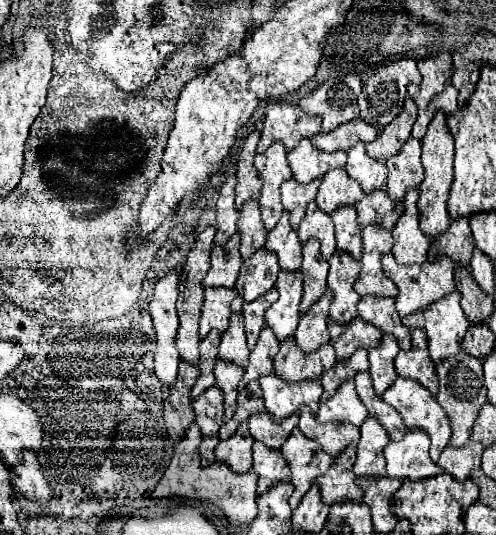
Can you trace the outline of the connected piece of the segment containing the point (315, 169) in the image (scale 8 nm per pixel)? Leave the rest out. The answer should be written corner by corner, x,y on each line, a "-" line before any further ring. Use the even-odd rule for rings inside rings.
304,138
292,152
288,152
288,164
294,178
300,184
308,184
314,178
322,178
326,170
344,166
346,152
320,152
316,146
312,146
310,138

